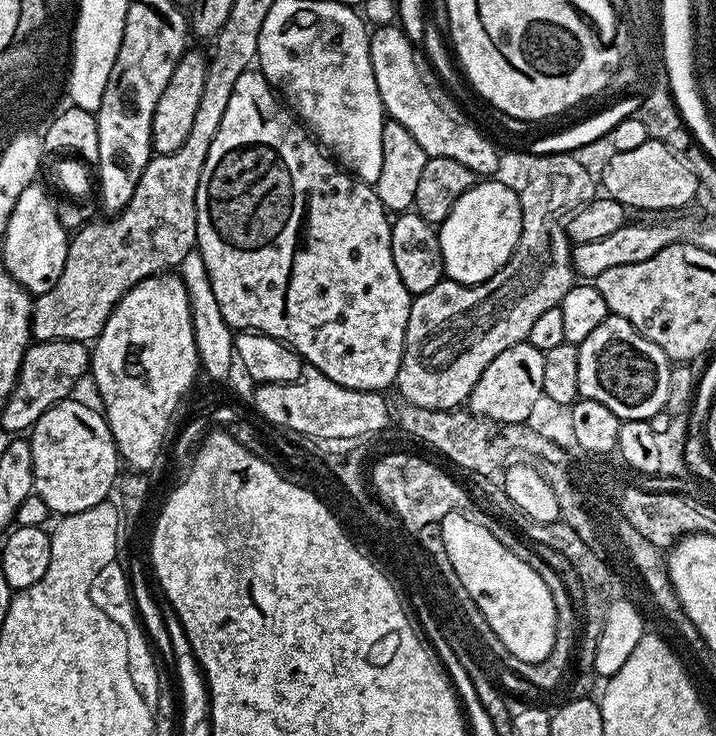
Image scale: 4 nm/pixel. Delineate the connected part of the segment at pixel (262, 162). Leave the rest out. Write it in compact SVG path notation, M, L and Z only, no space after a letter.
M259 70L243 72L230 94L230 103L226 105L226 114L218 126L218 134L214 134L214 142L210 142L210 154L206 154L206 162L202 166L196 199L196 248L202 254L202 262L206 262L206 274L210 274L210 286L214 286L214 299L222 309L222 318L226 318L228 325L233 330L251 330L262 336L281 340L298 353L305 365L326 374L326 378L330 378L330 382L338 382L338 386L363 392L384 392L391 389L396 383L396 375L402 362L406 326L414 299L413 293L402 286L402 278L398 278L394 254L390 254L391 233L389 213L378 198L375 187L357 180L345 171L301 127L297 117L281 103L277 93L268 85L268 79Z

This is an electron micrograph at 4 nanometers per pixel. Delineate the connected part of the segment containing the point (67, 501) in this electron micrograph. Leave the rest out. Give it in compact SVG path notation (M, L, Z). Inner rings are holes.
M76 399L59 400L30 429L35 495L46 502L49 513L60 516L90 510L90 506L105 503L117 487L119 468L122 468L103 411L96 409L95 412L90 405Z

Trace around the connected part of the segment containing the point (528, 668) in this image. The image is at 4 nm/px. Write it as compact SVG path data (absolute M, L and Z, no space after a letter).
M488 512L475 513L474 518L478 522L478 526L490 530L490 534L494 534L494 538L498 538L498 542L502 542L502 546L506 546L506 550L510 550L510 554L522 558L522 562L526 562L526 566L530 566L530 570L541 573L546 586L554 590L556 598L556 641L550 650L550 654L546 654L546 658L542 662L522 662L509 658L508 668L512 668L512 672L520 672L520 682L525 685L533 684L536 688L556 688L560 684L560 679L564 676L564 671L568 668L568 663L573 663L574 653L578 648L578 609L570 602L570 594L566 594L566 586L562 583L562 578L558 578L558 573L546 562L542 562L542 558L538 558L535 547L515 527L507 528L498 517L491 516Z

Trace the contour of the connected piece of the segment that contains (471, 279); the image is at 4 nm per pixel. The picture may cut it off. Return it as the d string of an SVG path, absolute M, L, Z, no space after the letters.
M484 178L481 179L470 190L466 190L466 194L462 194L462 198L458 198L458 202L454 202L454 210L450 210L448 217L438 226L438 235L440 237L440 249L442 250L442 258L444 259L444 274L447 279L456 280L460 284L481 284L492 277L495 272L508 261L510 254L518 246L518 238L522 230L522 206L520 205L519 191L508 184L503 184L500 178Z

